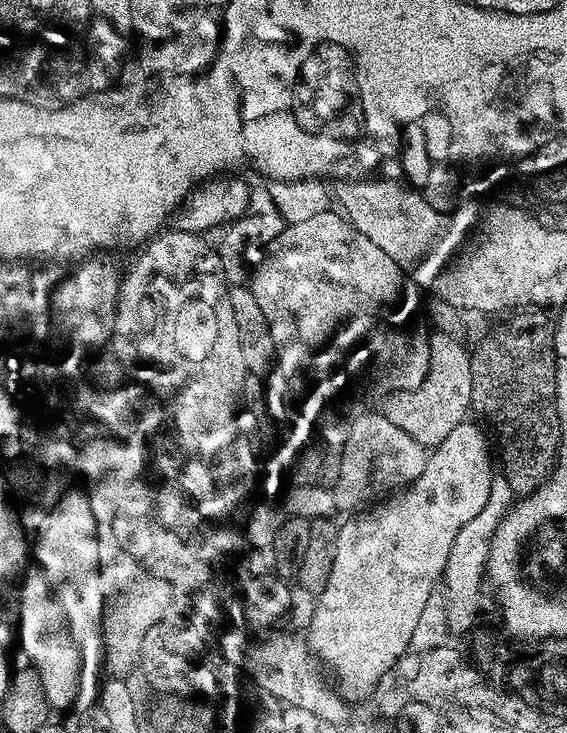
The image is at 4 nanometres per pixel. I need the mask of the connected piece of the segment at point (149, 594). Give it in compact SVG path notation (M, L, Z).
M104 512L104 516L96 519L96 529L98 530L98 566L100 567L102 598L104 599L104 639L108 642L120 640L117 642L116 649L114 649L113 652L111 649L110 655L106 660L106 668L107 671L122 671L121 673L127 674L136 667L136 656L134 653L138 648L137 642L142 638L146 638L146 630L150 630L150 626L154 626L159 620L165 619L165 617L171 613L168 611L174 608L174 597L170 586L166 582L162 582L157 576L149 574L149 572L120 545L120 540L116 536L117 528L108 528L108 512Z

